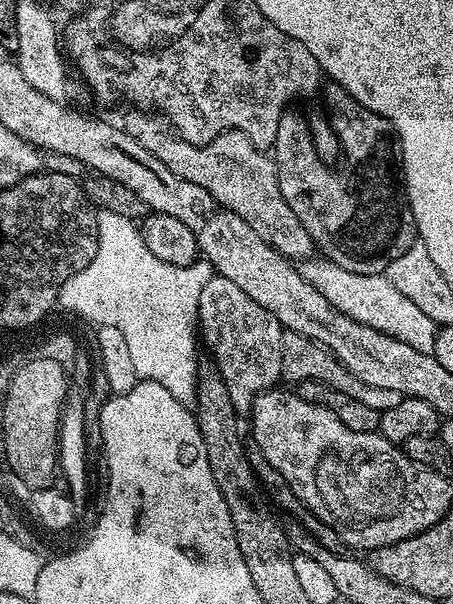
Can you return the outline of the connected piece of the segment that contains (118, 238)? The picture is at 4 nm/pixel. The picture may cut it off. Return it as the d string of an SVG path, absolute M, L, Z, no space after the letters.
M97 211L95 215L95 250L93 258L89 260L89 264L81 271L76 271L70 279L66 280L61 286L59 294L60 306L65 306L73 315L78 315L81 319L90 319L93 325L110 327L111 329L119 329L119 333L125 331L121 338L129 335L127 345L127 353L131 357L131 365L135 365L135 373L138 380L158 383L163 385L163 389L167 389L167 393L171 393L171 397L175 397L179 402L188 404L195 395L195 376L199 366L199 358L197 359L197 343L199 347L199 339L195 334L195 324L197 323L197 302L199 301L199 293L203 291L203 285L207 285L207 281L215 274L210 263L198 261L190 265L190 267L175 267L170 263L159 261L159 257L155 257L155 253L151 253L151 249L147 249L147 245L143 241L138 224L132 223L125 215L120 215L117 211Z

